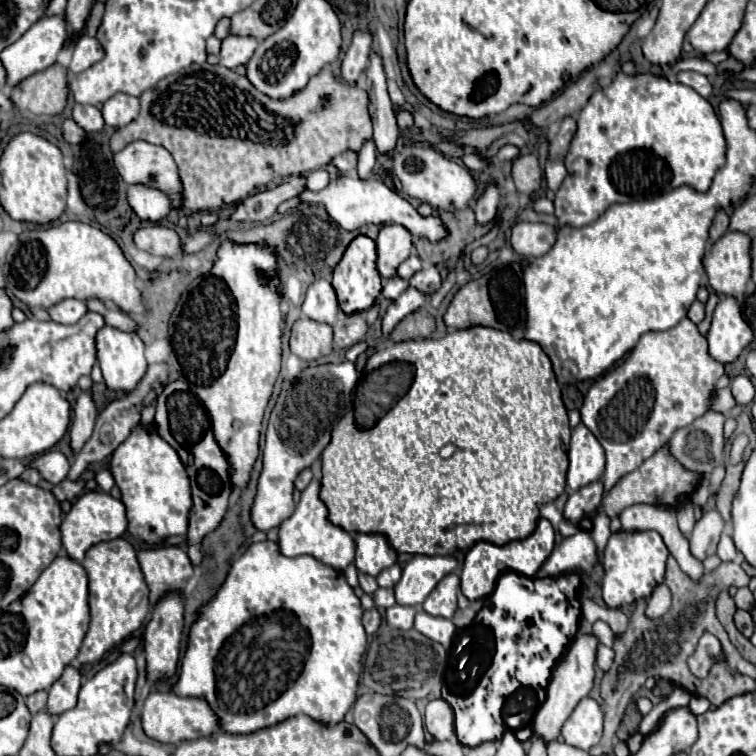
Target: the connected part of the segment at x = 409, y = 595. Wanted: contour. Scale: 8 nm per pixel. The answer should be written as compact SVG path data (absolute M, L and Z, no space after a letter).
M413 556L403 568L401 582L395 586L395 598L403 606L421 606L429 592L451 574L459 562L453 556Z

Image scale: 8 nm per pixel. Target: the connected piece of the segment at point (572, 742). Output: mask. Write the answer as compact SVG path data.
M583 698L573 714L561 728L561 736L569 746L589 750L601 740L603 734L603 710L597 700Z

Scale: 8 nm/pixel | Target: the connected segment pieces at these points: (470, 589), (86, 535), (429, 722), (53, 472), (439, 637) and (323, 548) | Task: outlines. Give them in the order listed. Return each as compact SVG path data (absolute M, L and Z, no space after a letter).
M539 518L535 532L525 538L525 540L513 540L507 542L505 546L495 546L491 542L477 542L465 556L463 562L463 572L461 572L461 592L471 600L483 600L493 592L493 586L497 584L499 576L503 576L505 572L519 572L523 576L535 576L537 570L543 566L543 562L551 556L553 552L553 526L549 524L549 520Z
M85 492L75 500L71 512L65 514L61 522L63 550L69 558L81 562L85 552L93 544L99 544L103 540L115 540L125 532L125 528L127 528L127 518L125 518L125 506L121 500L115 500L103 492Z
M441 698L431 700L427 704L423 724L433 740L443 742L453 736L453 710L449 710L449 704Z
M49 450L43 456L35 458L33 460L33 466L39 468L41 476L45 480L49 480L51 484L63 482L67 478L67 472L69 472L69 462L67 462L65 454L57 452L57 450Z
M419 608L417 616L415 616L415 630L425 634L427 638L431 638L433 642L447 644L455 634L455 624L447 618L437 618L437 616L425 614L425 610Z
M319 474L311 480L311 484L301 492L301 500L295 508L295 512L283 520L279 526L279 538L277 546L283 556L299 556L299 554L309 554L317 558L319 562L335 568L335 570L345 570L353 562L353 538L349 532L345 532L339 526L333 526L327 520L327 506L319 498Z

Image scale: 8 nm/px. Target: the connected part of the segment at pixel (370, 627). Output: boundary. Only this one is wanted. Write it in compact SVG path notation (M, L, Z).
M371 608L371 610L367 610L363 614L363 626L365 626L365 632L369 636L373 636L379 630L379 626L381 626L381 614L379 614L377 608Z

